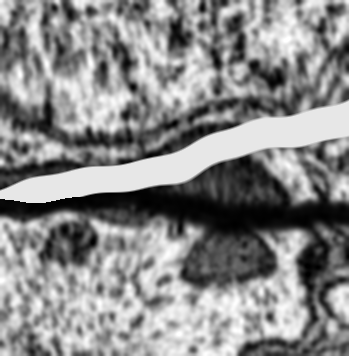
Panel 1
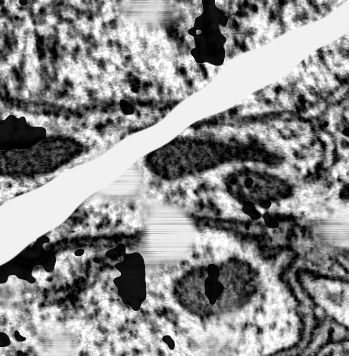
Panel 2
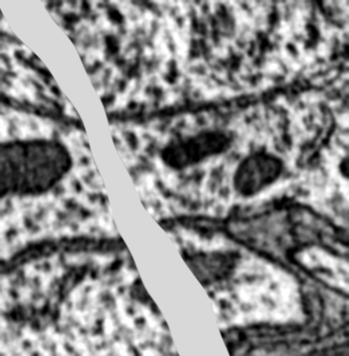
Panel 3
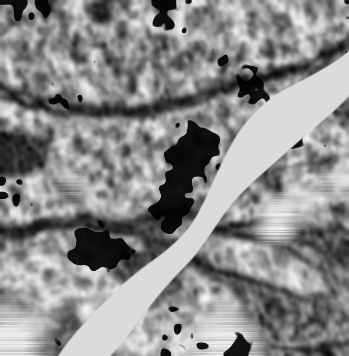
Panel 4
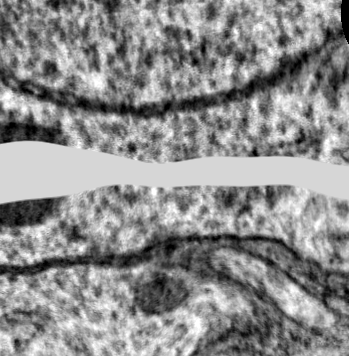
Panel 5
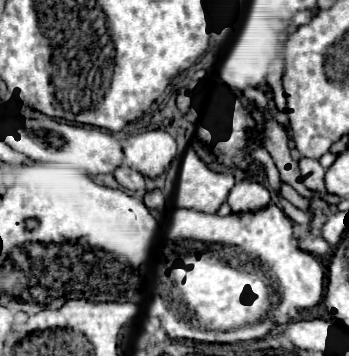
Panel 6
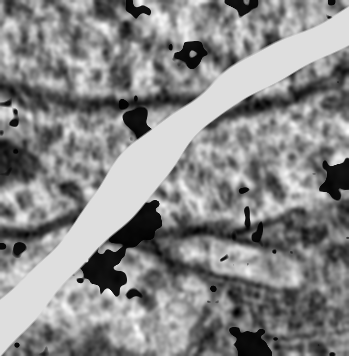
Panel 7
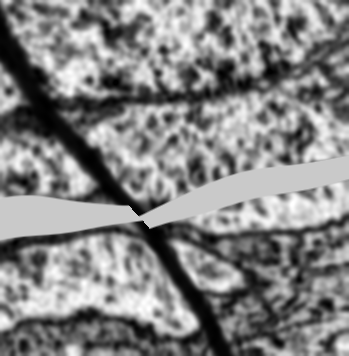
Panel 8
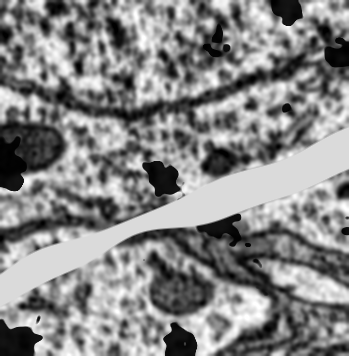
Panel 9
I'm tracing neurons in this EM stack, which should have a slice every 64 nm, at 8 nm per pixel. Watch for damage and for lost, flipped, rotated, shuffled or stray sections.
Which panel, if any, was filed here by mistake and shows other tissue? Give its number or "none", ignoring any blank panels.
6

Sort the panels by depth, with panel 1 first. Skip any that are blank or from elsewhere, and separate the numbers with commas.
1, 2, 3, 9, 5, 4, 7, 8

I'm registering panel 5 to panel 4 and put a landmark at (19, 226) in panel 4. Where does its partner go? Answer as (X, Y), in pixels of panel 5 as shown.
(29, 263)

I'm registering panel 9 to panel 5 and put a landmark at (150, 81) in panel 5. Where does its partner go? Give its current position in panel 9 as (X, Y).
(143, 84)

